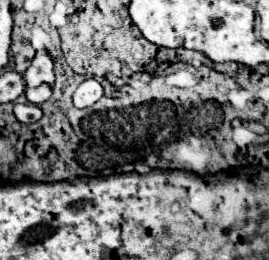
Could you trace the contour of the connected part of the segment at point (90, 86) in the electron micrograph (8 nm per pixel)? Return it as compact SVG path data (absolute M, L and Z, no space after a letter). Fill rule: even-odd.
M84 80L80 86L78 86L78 90L74 92L74 98L76 98L76 106L78 108L86 108L86 106L92 106L94 102L98 102L100 98L102 98L102 84L98 82L98 80ZM80 96L82 96L82 104L78 104L78 100L80 100Z

